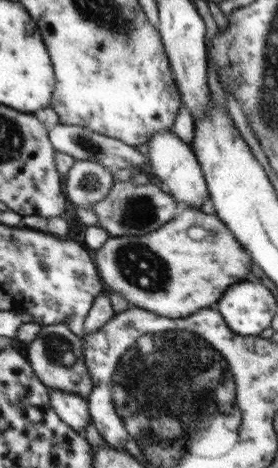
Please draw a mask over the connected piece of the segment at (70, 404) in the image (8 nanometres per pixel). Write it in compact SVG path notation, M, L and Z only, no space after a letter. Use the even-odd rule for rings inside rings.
M51 389L49 397L57 415L77 433L84 435L86 426L92 420L88 400L75 393Z

